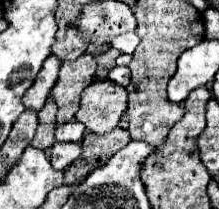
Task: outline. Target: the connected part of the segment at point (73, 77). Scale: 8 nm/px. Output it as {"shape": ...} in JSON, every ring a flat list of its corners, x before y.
{"shape":[[85,53,75,61,65,61,59,71,59,81,55,83,51,97,57,103,57,123,69,123,75,119,79,109,81,91,93,83,97,63,95,57]]}

